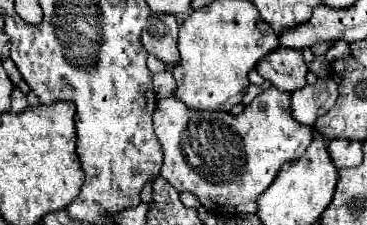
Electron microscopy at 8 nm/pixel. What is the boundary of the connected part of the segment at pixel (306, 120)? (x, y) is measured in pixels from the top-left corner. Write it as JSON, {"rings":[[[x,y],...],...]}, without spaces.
{"rings":[[[331,77],[317,79],[317,83],[305,85],[291,95],[293,117],[303,125],[313,125],[317,117],[325,115],[333,107],[337,97],[337,83],[333,83]]]}

